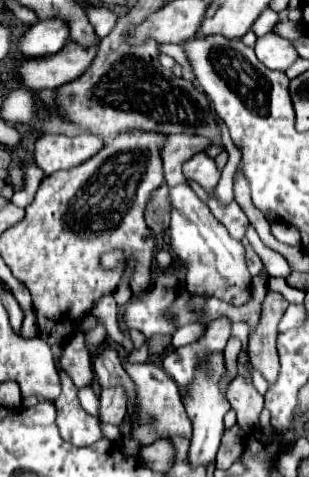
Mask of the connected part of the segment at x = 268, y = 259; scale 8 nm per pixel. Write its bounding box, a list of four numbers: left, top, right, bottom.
[245,225,293,277]

